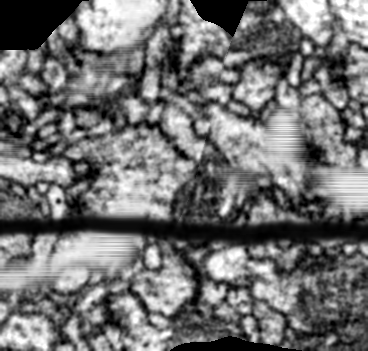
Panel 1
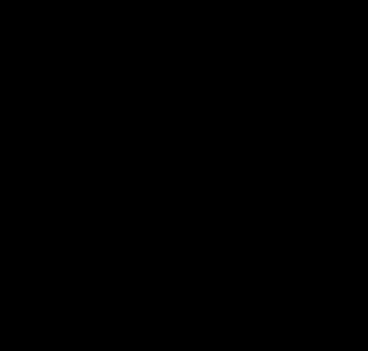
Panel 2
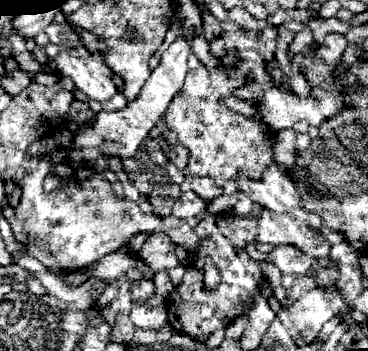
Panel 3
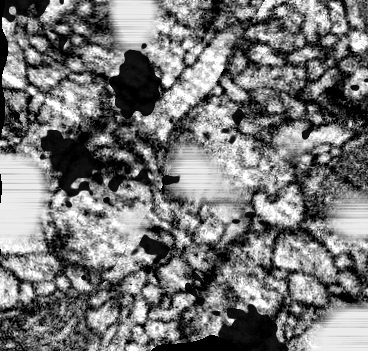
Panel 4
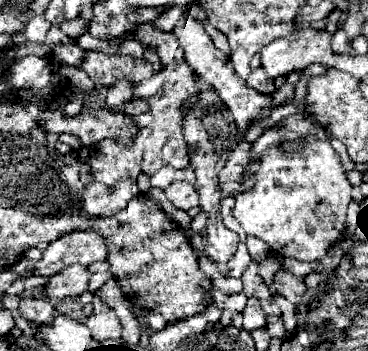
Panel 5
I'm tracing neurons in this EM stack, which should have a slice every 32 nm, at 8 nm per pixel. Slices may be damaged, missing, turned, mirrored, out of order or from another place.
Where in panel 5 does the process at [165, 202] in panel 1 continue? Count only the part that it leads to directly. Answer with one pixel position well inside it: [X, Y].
[159, 133]

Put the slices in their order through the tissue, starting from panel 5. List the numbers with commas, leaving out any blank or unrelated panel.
5, 4, 3, 1

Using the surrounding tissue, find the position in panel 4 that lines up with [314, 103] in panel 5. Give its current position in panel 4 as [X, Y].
[91, 111]

